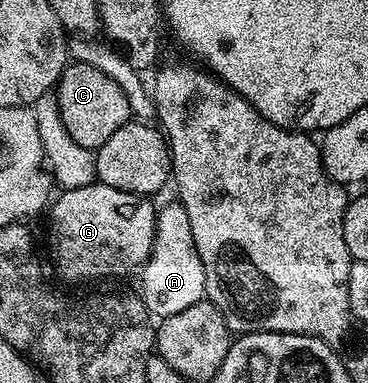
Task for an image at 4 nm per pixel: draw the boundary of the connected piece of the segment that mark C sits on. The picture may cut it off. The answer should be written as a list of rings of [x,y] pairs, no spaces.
[[[70,61],[66,65],[60,80],[57,81],[55,97],[59,117],[67,134],[75,140],[76,144],[81,144],[83,148],[94,152],[119,128],[123,128],[131,121],[128,100],[123,89],[105,72],[99,71],[86,62]]]

